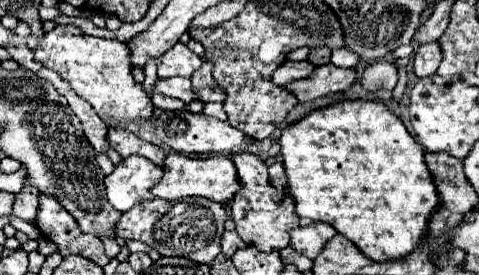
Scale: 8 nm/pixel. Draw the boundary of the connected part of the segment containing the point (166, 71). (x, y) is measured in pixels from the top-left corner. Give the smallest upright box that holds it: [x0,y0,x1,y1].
[156,42,202,80]

